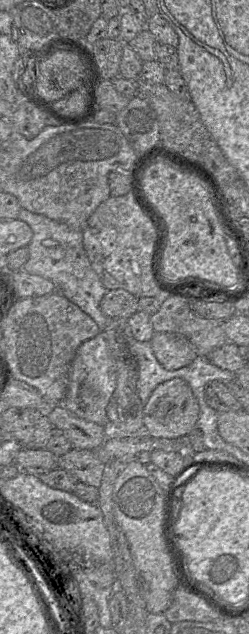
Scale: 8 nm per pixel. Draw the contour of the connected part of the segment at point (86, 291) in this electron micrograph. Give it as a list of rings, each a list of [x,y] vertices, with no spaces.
[[[21,208],[17,218],[27,223],[32,230],[32,239],[27,245],[29,258],[22,269],[31,275],[50,280],[58,292],[95,321],[100,332],[104,331],[109,318],[101,311],[100,302],[107,290],[86,255],[82,231],[24,208]]]

